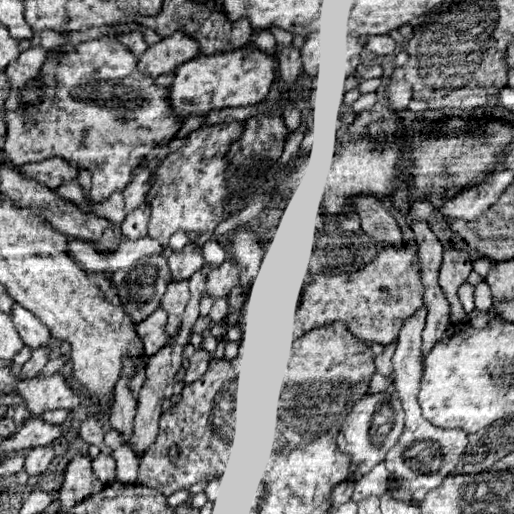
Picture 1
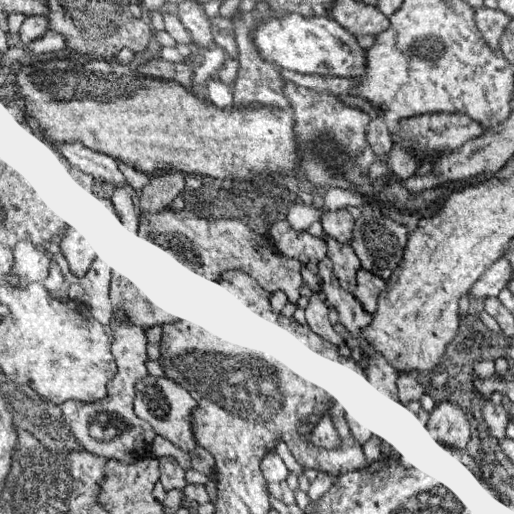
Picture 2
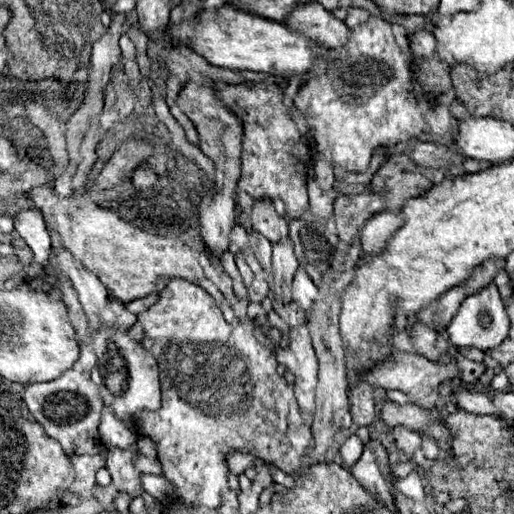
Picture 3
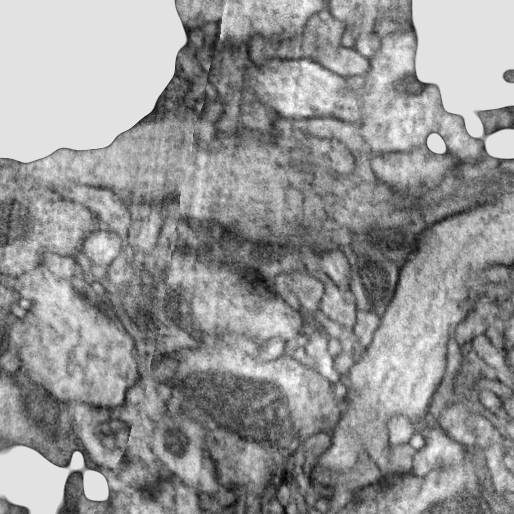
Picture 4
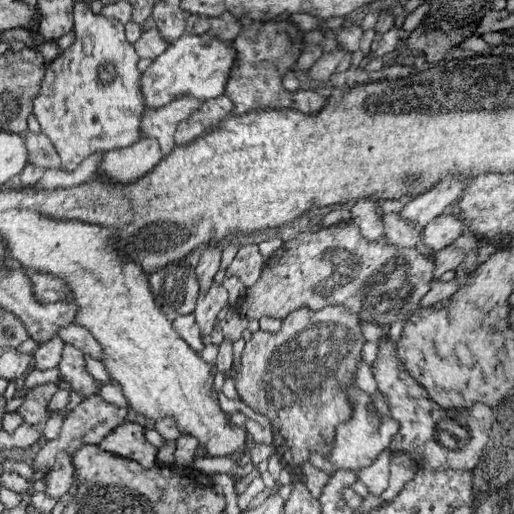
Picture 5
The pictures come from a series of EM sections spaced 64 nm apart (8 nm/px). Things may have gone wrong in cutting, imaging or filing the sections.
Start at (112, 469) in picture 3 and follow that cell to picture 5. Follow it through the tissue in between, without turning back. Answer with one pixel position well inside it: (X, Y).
(375, 479)

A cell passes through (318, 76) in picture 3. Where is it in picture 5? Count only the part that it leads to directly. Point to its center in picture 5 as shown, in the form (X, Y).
(98, 94)

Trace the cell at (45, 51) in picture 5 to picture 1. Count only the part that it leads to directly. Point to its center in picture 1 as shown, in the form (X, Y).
(29, 65)

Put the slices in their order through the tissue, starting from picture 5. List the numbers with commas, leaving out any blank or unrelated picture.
5, 4, 2, 1, 3

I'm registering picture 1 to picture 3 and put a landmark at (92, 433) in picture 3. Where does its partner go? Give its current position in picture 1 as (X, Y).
(396, 483)

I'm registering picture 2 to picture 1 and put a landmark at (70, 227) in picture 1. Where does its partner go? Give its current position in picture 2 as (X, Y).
(446, 184)

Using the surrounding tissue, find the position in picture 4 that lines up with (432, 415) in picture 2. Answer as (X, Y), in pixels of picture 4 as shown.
(424, 453)

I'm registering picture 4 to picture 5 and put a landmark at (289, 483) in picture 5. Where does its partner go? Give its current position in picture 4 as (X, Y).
(268, 511)

